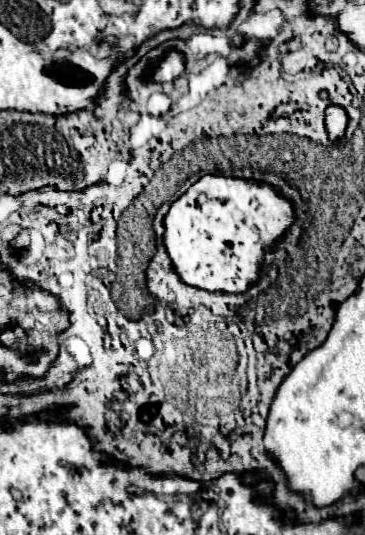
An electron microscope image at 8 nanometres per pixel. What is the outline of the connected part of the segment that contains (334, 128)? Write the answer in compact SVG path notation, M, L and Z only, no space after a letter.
M329 105L325 109L325 129L329 135L329 141L339 143L341 139L345 139L345 131L347 131L347 111L341 105Z

